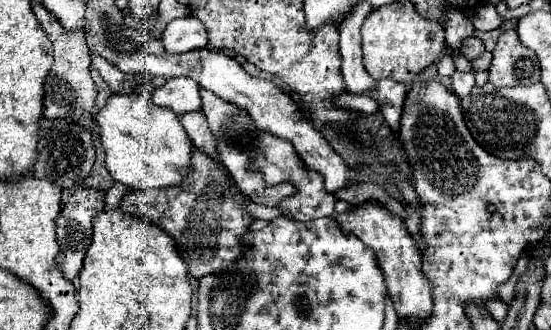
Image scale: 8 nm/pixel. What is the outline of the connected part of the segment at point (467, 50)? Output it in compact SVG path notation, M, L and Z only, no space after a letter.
M477 36L465 38L465 42L463 42L463 56L467 56L469 60L475 60L475 58L479 58L483 52L485 52L485 46L483 46L483 42L481 42Z

